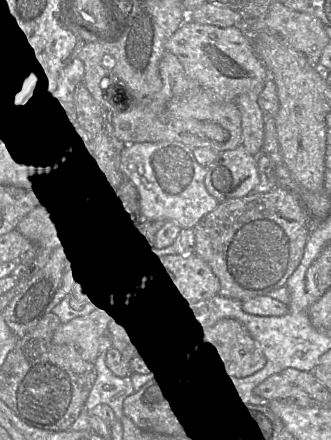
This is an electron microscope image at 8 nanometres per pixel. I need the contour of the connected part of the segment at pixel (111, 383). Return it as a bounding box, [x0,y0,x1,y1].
[85,352,134,420]

